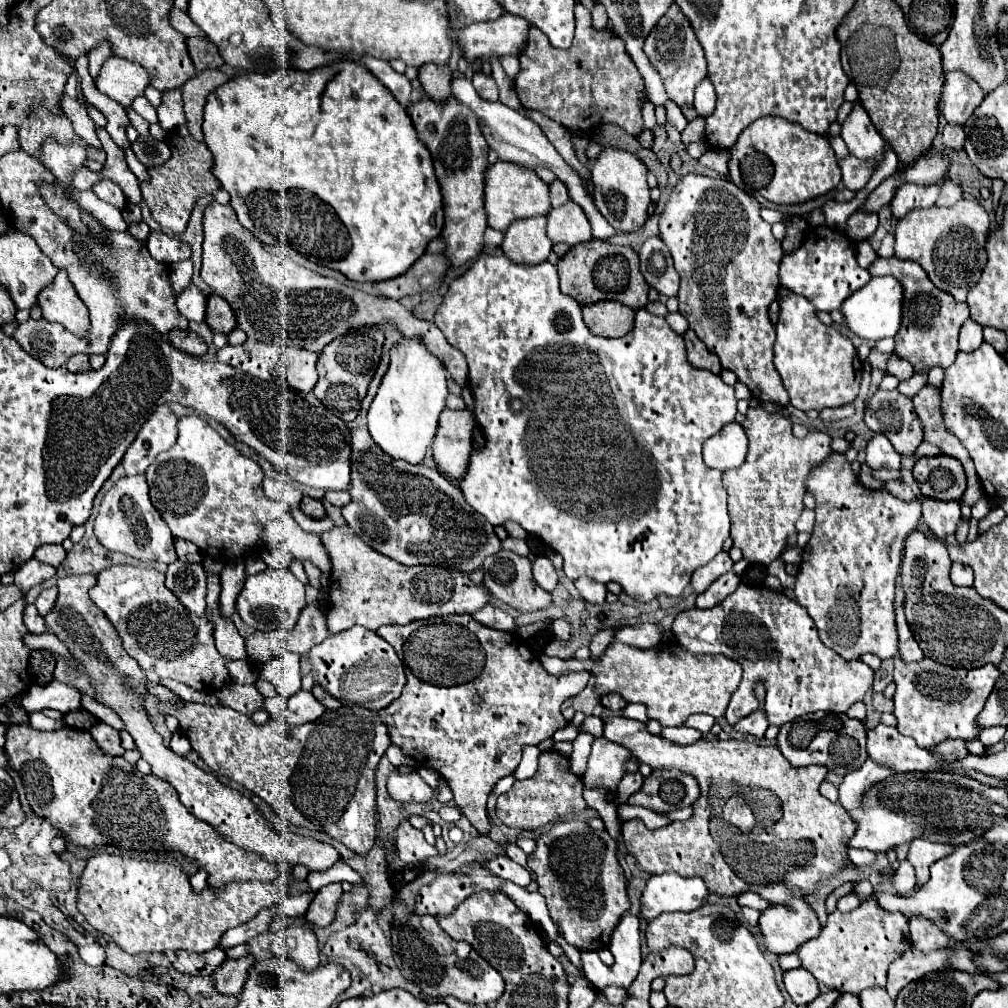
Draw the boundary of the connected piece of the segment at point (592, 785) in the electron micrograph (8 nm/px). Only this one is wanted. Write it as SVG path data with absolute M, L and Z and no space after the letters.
M605 737L593 741L589 755L587 771L581 777L587 789L595 789L601 795L607 795L611 801L617 799L617 785L625 775L625 763L633 761L631 751L619 743L613 743Z

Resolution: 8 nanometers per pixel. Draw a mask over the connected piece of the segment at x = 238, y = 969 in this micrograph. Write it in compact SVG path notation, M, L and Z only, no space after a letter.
M253 957L225 959L213 973L215 989L223 995L239 995L243 989L243 981L247 979L249 965L253 965Z

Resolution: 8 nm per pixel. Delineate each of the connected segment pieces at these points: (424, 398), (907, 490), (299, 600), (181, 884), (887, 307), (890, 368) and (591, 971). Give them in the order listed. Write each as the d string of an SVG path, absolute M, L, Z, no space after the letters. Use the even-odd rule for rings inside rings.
M403 337L391 349L387 373L381 379L377 395L367 413L367 427L373 441L393 459L405 459L411 465L423 461L427 447L439 427L439 415L449 395L445 363L433 355L421 337Z
M893 479L893 481L885 481L883 483L883 487L885 489L889 489L895 497L905 497L905 499L911 499L915 493L913 493L913 489L905 483L905 481L901 481L901 479Z
M265 569L263 573L249 575L245 587L237 597L237 613L241 619L257 629L257 631L273 631L273 629L293 629L297 617L305 605L305 587L291 573L291 569Z
M95 855L87 861L87 867L79 879L79 901L77 907L97 931L107 933L113 941L131 955L139 953L163 953L163 951L197 951L205 953L213 949L221 935L245 921L253 919L261 909L267 909L275 901L279 901L279 889L275 883L251 883L239 881L227 885L223 891L211 891L209 887L201 891L201 895L193 895L187 875L175 863L149 863L143 859L123 859L115 855Z
M875 277L865 287L857 289L851 297L843 301L841 313L845 317L845 327L865 341L895 337L901 325L901 299L903 299L903 289L899 281L895 281L895 277Z
M891 355L887 361L887 373L897 377L899 381L903 381L903 379L909 379L913 375L913 367L907 361L903 361L901 357Z
M625 915L615 933L611 935L611 941L609 942L609 951L613 953L615 957L615 963L611 967L603 965L603 961L595 955L595 951L581 951L581 961L583 961L583 971L585 971L585 977L589 981L593 981L593 985L597 989L605 989L609 985L613 987L623 987L623 989L629 989L633 979L637 977L639 973L639 967L641 967L641 937L640 937L640 919L638 916Z

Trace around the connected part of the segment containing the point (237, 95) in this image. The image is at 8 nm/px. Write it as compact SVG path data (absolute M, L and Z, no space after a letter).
M335 61L331 67L325 65L311 71L277 69L269 73L255 73L255 71L241 73L235 79L217 87L213 93L209 93L203 111L205 111L203 115L205 145L213 155L211 173L219 179L221 187L231 195L231 207L235 209L239 223L245 229L249 229L263 245L275 245L277 241L283 241L313 263L325 265L329 269L337 269L353 281L373 283L373 281L383 281L383 279L391 279L405 273L423 255L427 243L439 237L443 229L443 203L441 203L441 191L435 179L431 155L427 147L417 139L417 133L409 119L407 109L403 109L395 101L395 97L391 97L391 91L385 89L385 85L381 85L365 65L353 63L353 61Z

